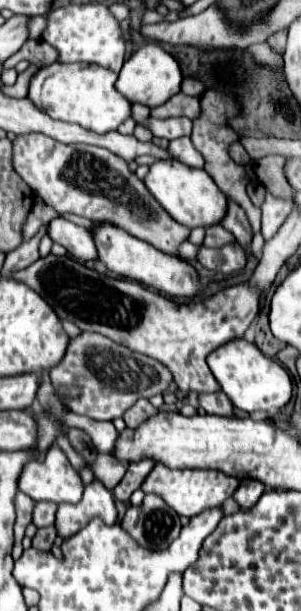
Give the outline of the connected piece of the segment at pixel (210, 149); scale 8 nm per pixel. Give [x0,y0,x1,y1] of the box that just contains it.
[191,90,261,233]

